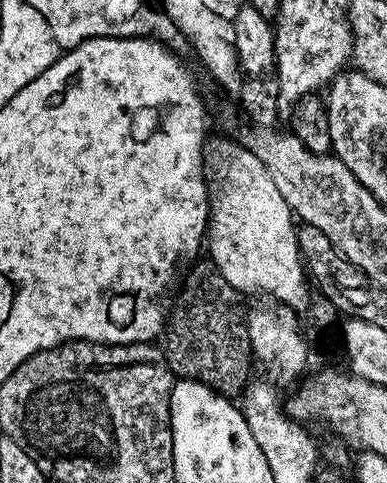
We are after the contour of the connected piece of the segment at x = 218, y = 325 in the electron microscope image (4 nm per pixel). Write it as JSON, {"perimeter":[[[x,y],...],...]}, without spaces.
{"perimeter":[[[200,263],[187,269],[188,277],[182,280],[184,293],[177,295],[171,305],[162,333],[164,359],[177,377],[205,384],[223,397],[232,398],[235,392],[245,391],[248,371],[254,365],[246,312],[240,309],[241,293],[222,278],[215,264]]]}

